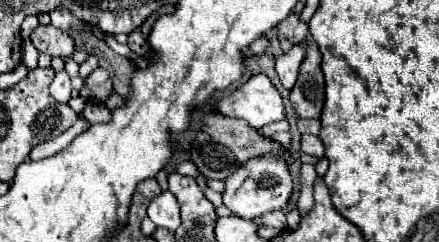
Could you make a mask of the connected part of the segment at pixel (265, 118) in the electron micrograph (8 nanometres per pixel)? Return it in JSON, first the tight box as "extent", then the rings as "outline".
{"extent":[216,73,284,129],"outline":[[[258,73],[252,75],[232,95],[222,97],[216,103],[216,113],[244,119],[250,127],[260,129],[268,123],[284,119],[284,103],[272,81]]]}

